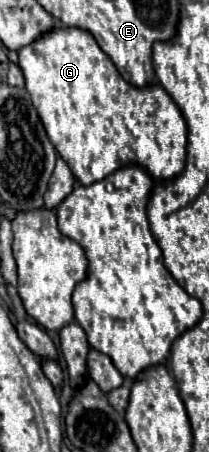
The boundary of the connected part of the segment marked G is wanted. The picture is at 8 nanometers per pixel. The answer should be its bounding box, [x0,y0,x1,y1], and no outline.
[18,26,188,184]

